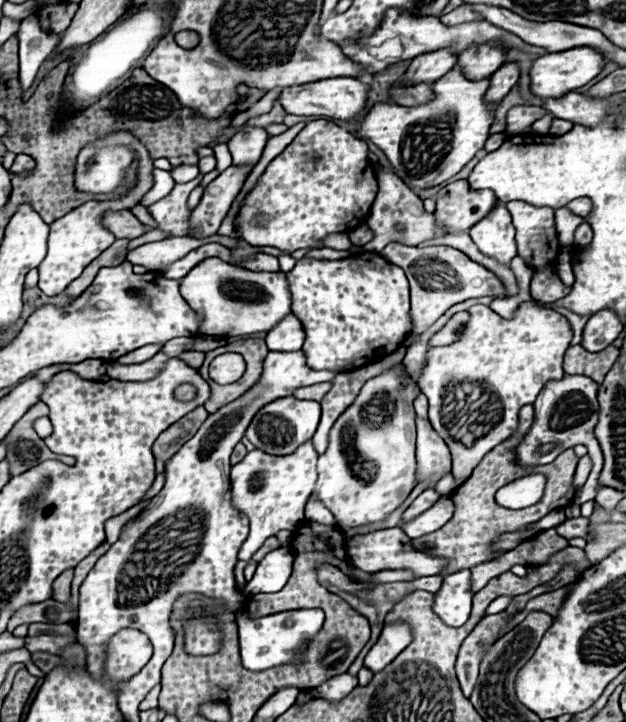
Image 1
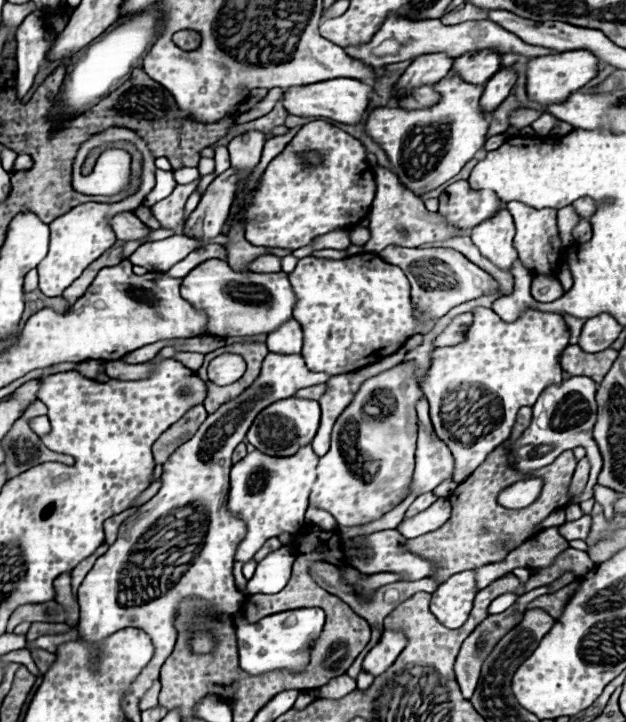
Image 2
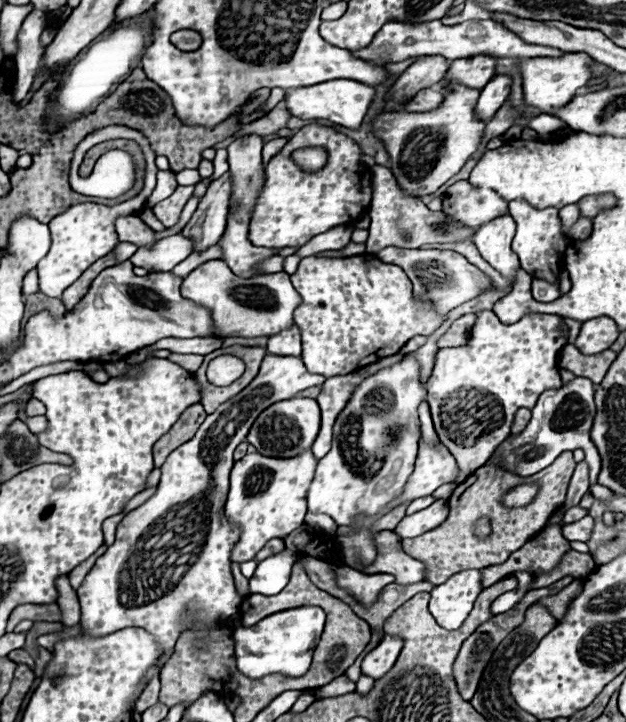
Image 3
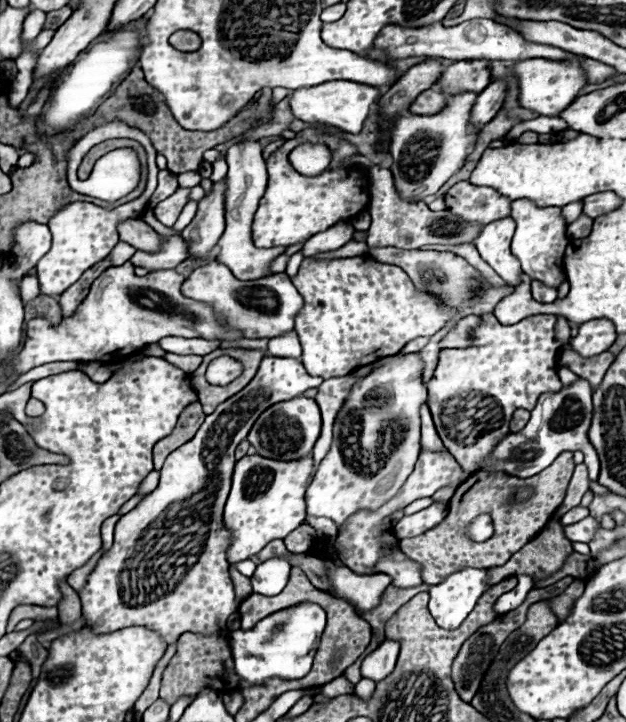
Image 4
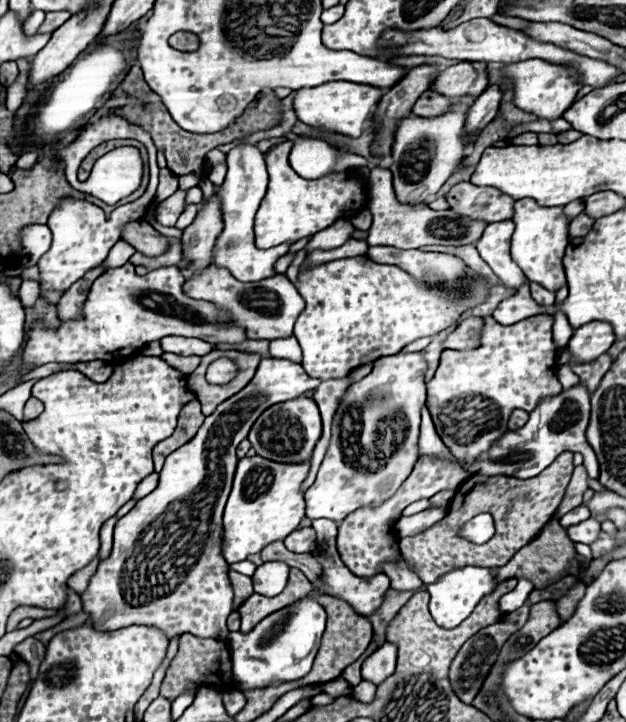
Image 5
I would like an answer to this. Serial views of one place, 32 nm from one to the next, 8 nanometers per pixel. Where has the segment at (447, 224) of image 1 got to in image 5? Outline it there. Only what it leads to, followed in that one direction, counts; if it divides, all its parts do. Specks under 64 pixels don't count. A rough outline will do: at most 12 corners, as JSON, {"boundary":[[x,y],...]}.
{"boundary":[[470,182],[446,202],[460,216],[488,224],[512,218],[514,200]]}

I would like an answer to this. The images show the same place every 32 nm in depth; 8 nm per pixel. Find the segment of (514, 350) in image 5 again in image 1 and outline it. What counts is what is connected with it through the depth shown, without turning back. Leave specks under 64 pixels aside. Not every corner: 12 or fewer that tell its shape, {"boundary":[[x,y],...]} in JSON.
{"boundary":[[482,304],[416,380],[456,478],[564,376],[570,322]]}

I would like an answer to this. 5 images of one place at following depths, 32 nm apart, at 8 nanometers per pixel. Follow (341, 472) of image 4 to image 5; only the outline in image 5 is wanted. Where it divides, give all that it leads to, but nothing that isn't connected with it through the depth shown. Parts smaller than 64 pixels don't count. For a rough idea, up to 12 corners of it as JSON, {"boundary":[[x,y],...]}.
{"boundary":[[422,352],[348,388],[308,518],[340,524],[418,460]]}

